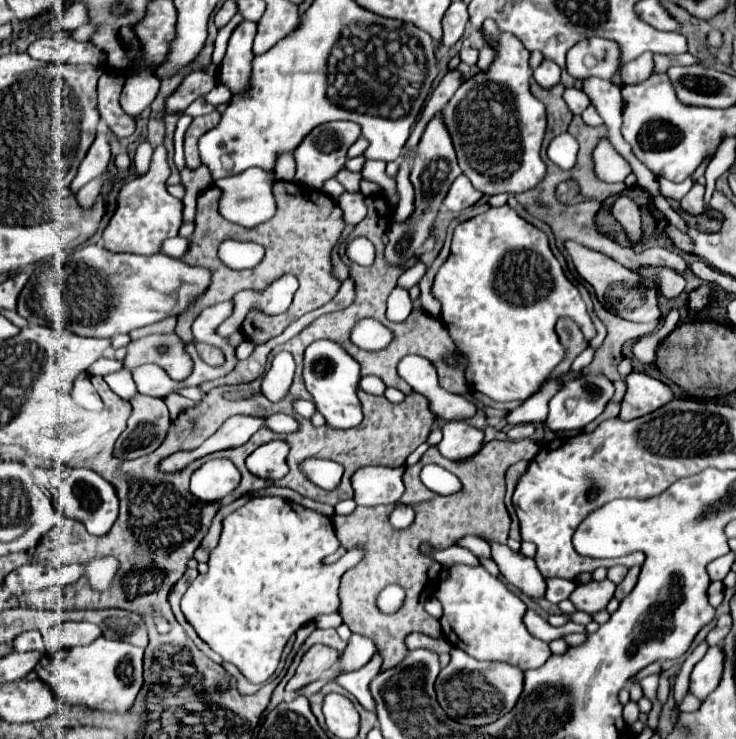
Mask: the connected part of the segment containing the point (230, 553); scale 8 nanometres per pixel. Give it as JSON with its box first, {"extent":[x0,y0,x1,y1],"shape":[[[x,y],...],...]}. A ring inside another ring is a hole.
{"extent":[182,496,363,684],"shape":[[[270,496],[252,498],[224,518],[218,546],[210,552],[208,572],[198,574],[182,596],[182,612],[196,634],[226,662],[232,662],[252,684],[264,684],[276,670],[288,638],[318,614],[338,610],[338,580],[363,558],[359,548],[348,550],[338,561],[326,566],[322,560],[334,554],[338,538],[332,520],[292,500]]]}

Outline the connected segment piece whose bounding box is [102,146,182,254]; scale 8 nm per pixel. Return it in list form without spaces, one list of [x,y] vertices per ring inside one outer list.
[[[164,146],[154,148],[150,170],[126,182],[118,196],[116,212],[102,232],[102,246],[110,252],[132,252],[132,254],[156,254],[166,238],[178,234],[182,226],[182,200],[174,198],[166,190],[166,180],[170,176],[168,150]]]

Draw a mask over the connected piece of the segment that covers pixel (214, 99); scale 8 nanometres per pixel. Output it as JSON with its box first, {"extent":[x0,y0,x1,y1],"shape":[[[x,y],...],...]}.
{"extent":[206,84,232,107],"shape":[[[216,84],[216,90],[210,91],[206,98],[210,99],[210,103],[216,107],[223,103],[228,103],[232,97],[230,90],[222,84]]]}

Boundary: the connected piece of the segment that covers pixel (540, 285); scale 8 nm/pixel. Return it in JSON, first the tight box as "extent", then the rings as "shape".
{"extent":[432,204,596,402],"shape":[[[508,204],[490,208],[456,226],[450,256],[438,270],[432,292],[442,302],[442,322],[456,342],[456,352],[466,360],[466,382],[470,388],[498,402],[528,400],[564,358],[564,348],[554,330],[562,316],[570,316],[580,326],[586,340],[592,340],[596,334],[586,304],[578,288],[564,276],[562,266],[548,246],[546,234],[520,218]]]}

